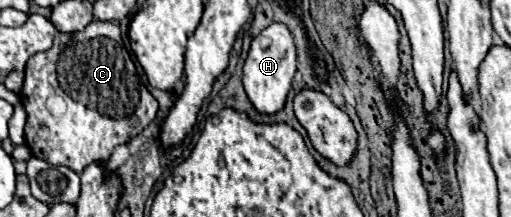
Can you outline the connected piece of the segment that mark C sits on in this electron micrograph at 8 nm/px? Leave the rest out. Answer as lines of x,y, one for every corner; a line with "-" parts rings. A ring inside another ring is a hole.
92,20
82,32
56,34
54,46
50,50
34,54
26,64
26,80
20,92
20,102
28,114
26,144
32,154
52,166
68,166
76,174
80,174
88,164
96,160
108,160
114,148
138,136
156,118
158,110
158,102
134,70
134,64
122,44
120,26
116,22
102,20
-
52,96
62,98
66,104
58,116
48,108
48,100

